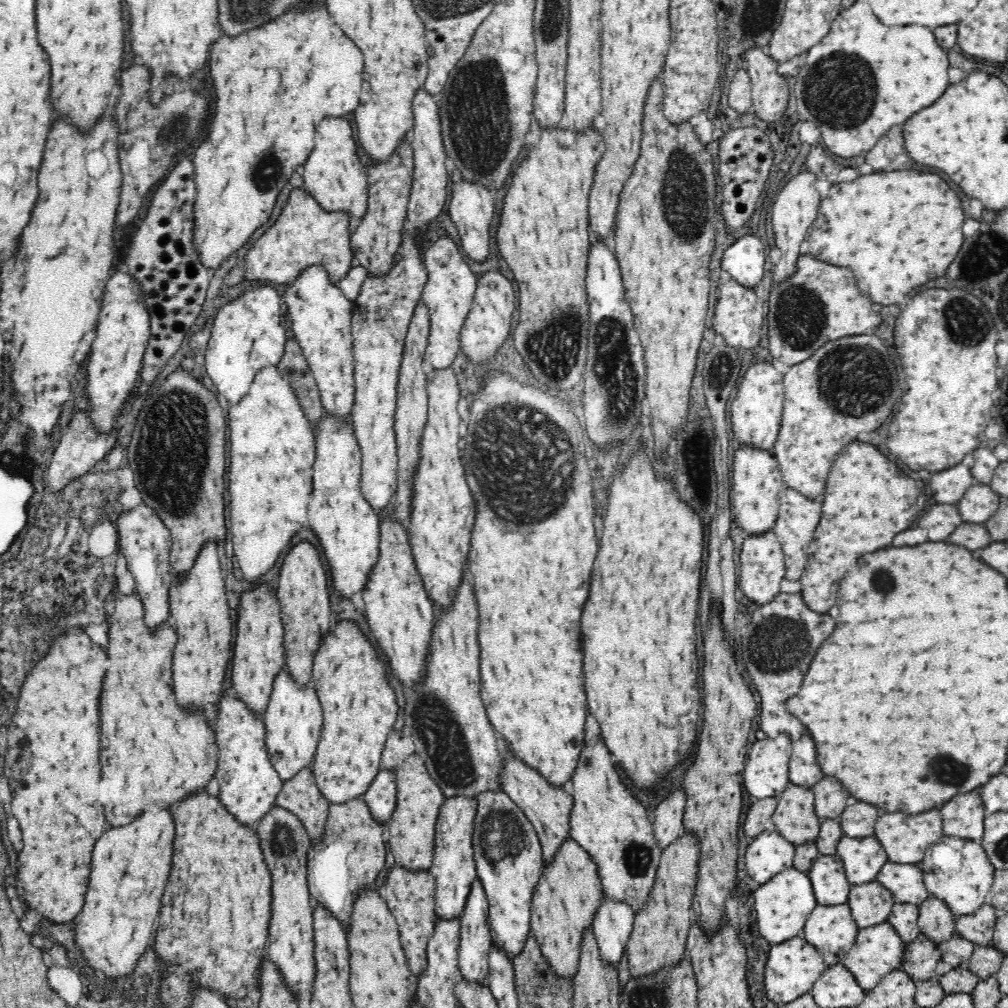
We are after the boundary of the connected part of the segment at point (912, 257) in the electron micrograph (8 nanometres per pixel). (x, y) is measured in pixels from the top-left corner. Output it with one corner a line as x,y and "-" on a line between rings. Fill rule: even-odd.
914,170
876,172
872,176
860,176
852,182
836,186
832,186
834,190
830,188
830,194
820,202
816,220
809,228
810,236
806,244
814,258
850,268
856,276
860,292
882,306
900,304
910,292
914,292
914,288
946,274
946,268
954,262
964,242
964,210
958,194
938,174
-
836,186
842,186
838,188
842,194
840,198
836,198

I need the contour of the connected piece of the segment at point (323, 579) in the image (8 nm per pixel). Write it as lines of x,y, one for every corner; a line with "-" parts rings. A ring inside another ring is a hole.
300,541
288,552
280,580
278,580
277,599
280,605
280,618
284,628
283,647
285,668
301,688
311,684
314,658
317,656
323,638
328,634
330,624
330,592
328,574
324,568
320,552
308,541

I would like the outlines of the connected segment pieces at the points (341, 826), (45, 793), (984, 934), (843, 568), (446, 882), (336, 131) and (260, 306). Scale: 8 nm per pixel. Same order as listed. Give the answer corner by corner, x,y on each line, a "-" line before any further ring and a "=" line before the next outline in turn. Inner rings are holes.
363,797
329,806
323,840
311,845
307,854
307,879
312,903
320,905
340,921
344,930
351,927
351,912
362,891
374,887
386,858
385,829
378,825
=
74,628
70,630
70,636
64,638
64,642
58,644
58,650
54,650
52,654
48,654
44,660
40,660
32,672
28,674
22,692
20,692
20,702
16,706
12,724
10,724
10,732
8,732
8,752
4,758
4,774
6,780
12,788
12,814
14,818
18,818
20,828
24,832
24,848
18,852
18,886
22,888
22,898
26,900
26,904
42,914
46,920
50,920
52,924
64,924
64,922
72,922
77,920
84,904
84,894
88,888
88,878
90,878
90,856
94,850
94,844
98,840
98,836
104,834
106,830
106,818
104,818
104,810
102,810
102,802
98,800
96,792
98,792
98,782
100,782
100,766
98,766
98,752
100,752
100,710
98,710
98,700
100,700
100,692
102,692
102,680
106,676
106,666
108,658
104,654
104,650
100,646
94,646
88,638
88,634
84,634
82,630
=
987,902
972,914
955,916
956,935
976,945
992,944
996,920
995,909
990,902
=
854,442
838,456
826,480
822,504
822,520
810,544
810,558
799,578
801,595
810,610
828,612
836,604
838,582
848,575
866,552
874,552
892,544
892,538
910,528
918,518
920,490
894,462
880,454
874,446
=
464,796
445,799
440,807
435,826
433,863
429,868
436,881
435,913
437,919
458,919
468,902
471,886
477,879
472,844
476,808
476,798
468,799
=
332,118
332,120
321,120
319,122
315,130
314,148
311,150
310,158
306,160
303,166
303,188
306,194
310,195
325,212
346,214
351,234
355,232
355,228
366,216
369,193
367,170
358,158
358,144
354,140
352,126
350,126
350,122
346,122
346,118
=
254,286
212,316
211,338
205,351
205,367
218,392
238,404
248,392
256,373
280,362
287,343
286,330
280,325
280,303
274,286

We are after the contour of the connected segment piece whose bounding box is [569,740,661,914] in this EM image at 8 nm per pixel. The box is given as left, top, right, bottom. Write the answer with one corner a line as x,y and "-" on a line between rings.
603,740
583,747
580,760
571,776
574,796
569,836
596,863
604,899
626,903
636,914
648,903
661,852
646,808
622,784
616,765
610,760
610,752

